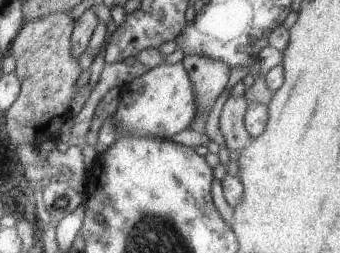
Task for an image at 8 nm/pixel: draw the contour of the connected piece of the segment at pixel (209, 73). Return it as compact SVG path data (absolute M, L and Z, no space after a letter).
M185 56L180 60L186 70L195 94L197 112L187 130L204 134L205 122L215 100L225 90L229 80L229 68L217 60L207 60L205 56Z

